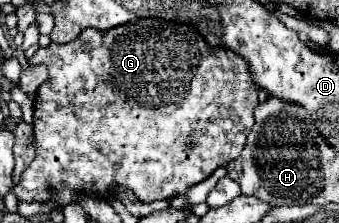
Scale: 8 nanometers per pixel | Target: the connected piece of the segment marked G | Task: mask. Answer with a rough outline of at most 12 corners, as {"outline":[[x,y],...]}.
{"outline":[[187,23],[29,65],[25,189],[171,199],[241,155],[259,87]]}

